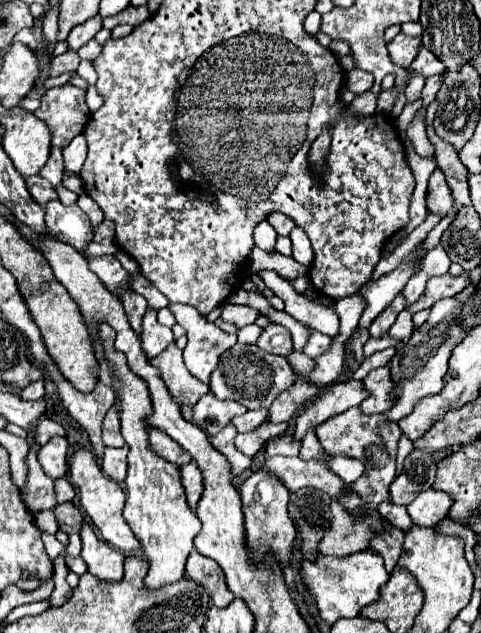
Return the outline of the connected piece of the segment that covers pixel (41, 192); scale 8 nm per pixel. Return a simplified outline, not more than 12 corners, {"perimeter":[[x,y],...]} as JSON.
{"perimeter":[[40,175],[28,177],[26,185],[34,201],[42,207],[56,199],[54,187]]}

